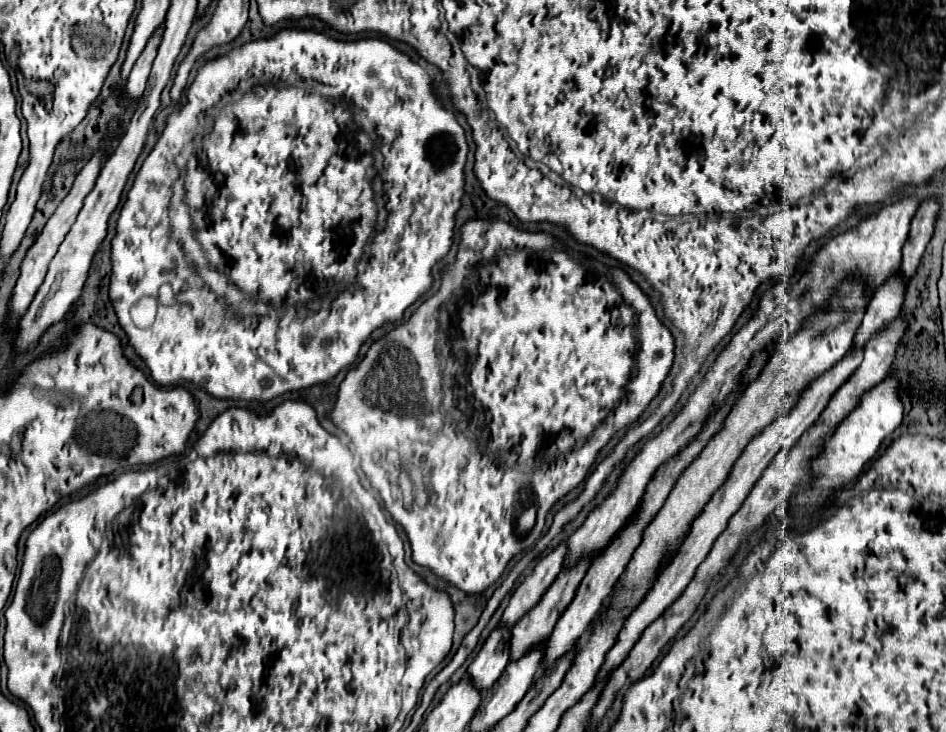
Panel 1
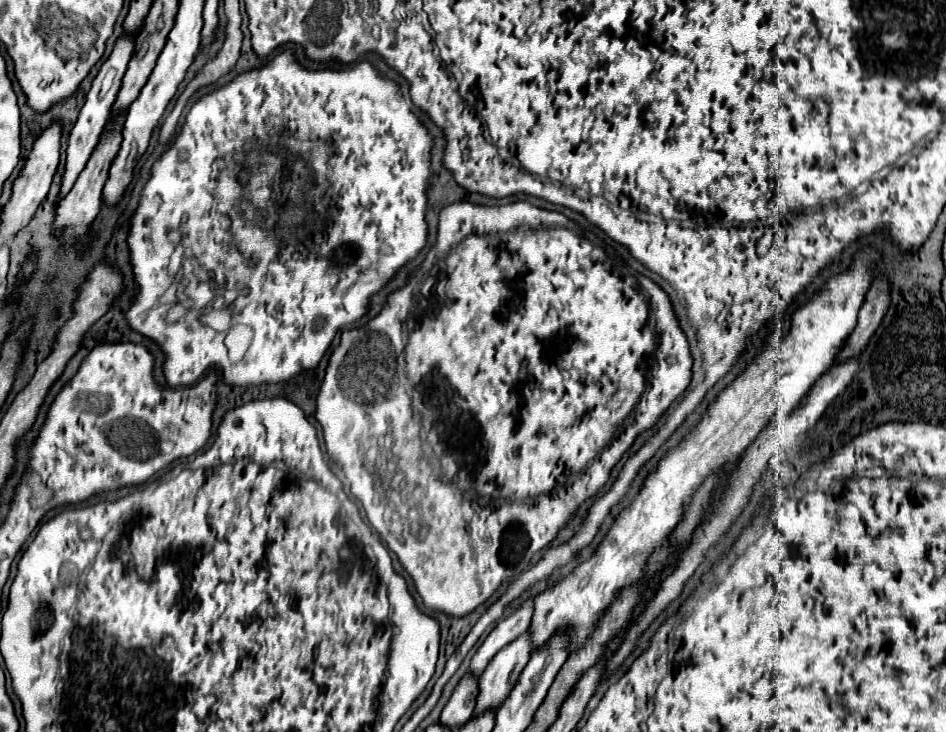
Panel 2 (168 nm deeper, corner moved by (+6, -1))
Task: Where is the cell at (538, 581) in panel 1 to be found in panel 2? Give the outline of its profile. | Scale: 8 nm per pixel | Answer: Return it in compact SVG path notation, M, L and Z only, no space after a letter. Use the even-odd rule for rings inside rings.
M525 600L517 610L513 610L509 616L499 620L495 628L489 632L489 636L483 640L479 650L475 652L471 660L471 672L481 674L489 660L509 642L513 642L521 632L529 628L529 620L533 618L533 600Z

